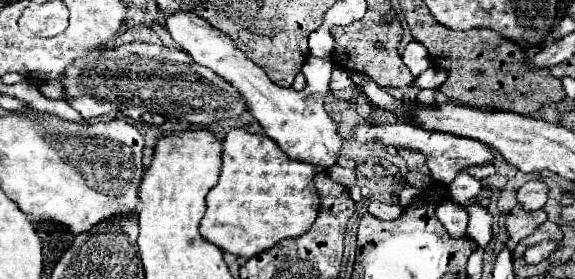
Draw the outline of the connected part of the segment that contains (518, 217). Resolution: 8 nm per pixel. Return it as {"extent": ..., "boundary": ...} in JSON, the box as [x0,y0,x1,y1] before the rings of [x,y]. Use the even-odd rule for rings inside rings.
{"extent":[506,206,546,244],"boundary":[[[514,206],[510,210],[510,214],[506,216],[506,232],[510,236],[512,244],[518,244],[522,238],[526,238],[528,234],[532,234],[542,222],[546,222],[546,212],[544,208],[536,210],[536,212],[526,212],[522,210],[522,206]]]}

